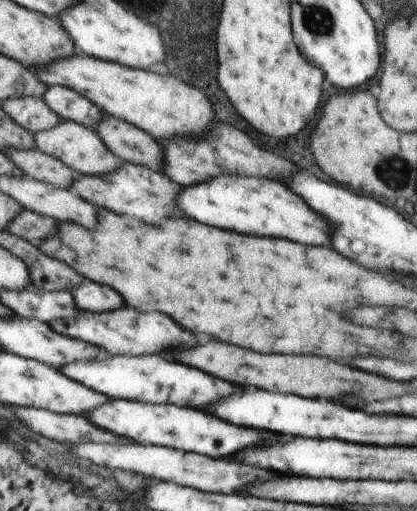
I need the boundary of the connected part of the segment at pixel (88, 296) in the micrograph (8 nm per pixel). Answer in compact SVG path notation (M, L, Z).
M89 279L71 288L70 293L81 311L111 312L123 306L123 298L113 288L99 286Z

